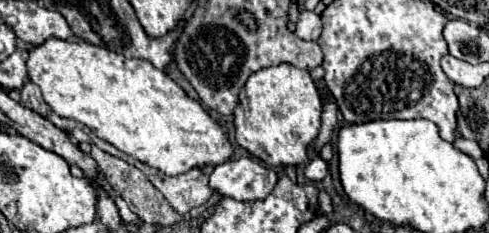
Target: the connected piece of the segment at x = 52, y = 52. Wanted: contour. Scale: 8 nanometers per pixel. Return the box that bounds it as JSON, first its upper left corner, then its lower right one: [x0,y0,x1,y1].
[26,39,232,175]

